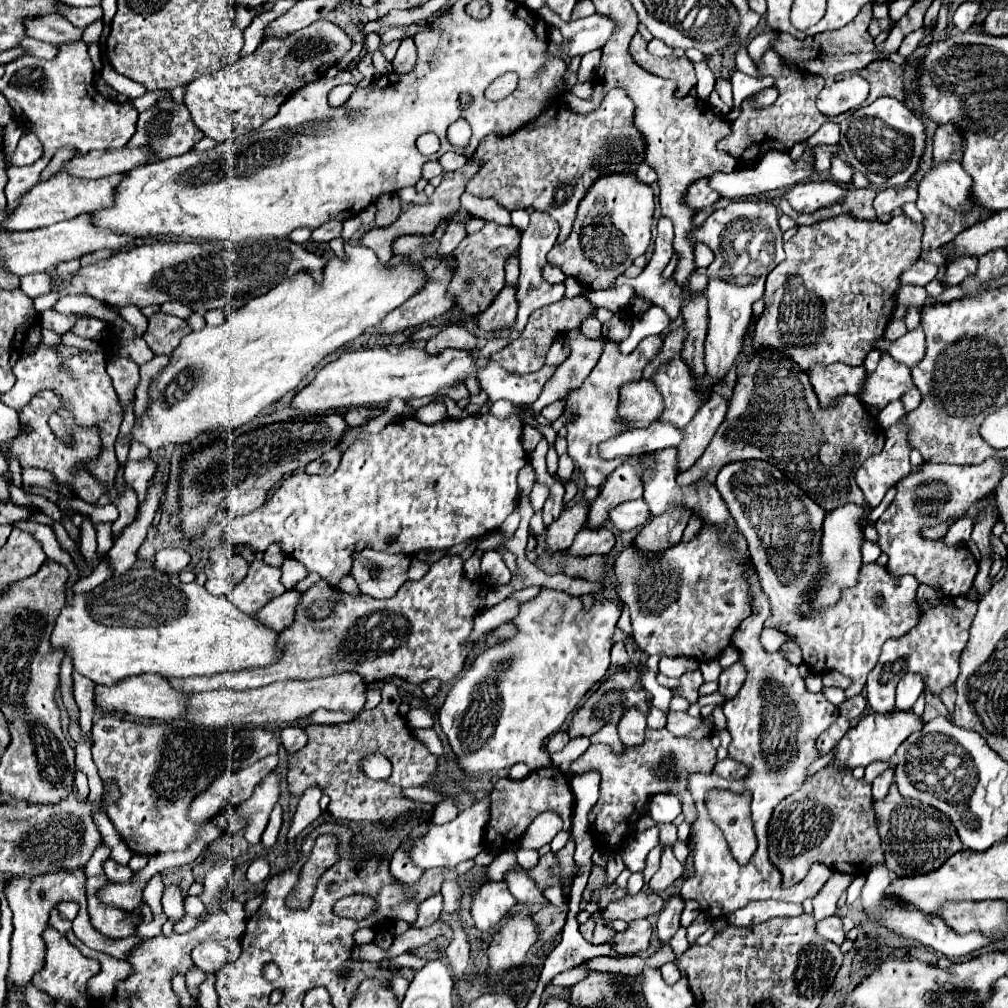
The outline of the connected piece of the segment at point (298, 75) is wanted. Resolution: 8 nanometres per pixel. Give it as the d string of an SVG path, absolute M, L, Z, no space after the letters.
M328 20L314 22L284 38L264 38L252 54L186 84L184 102L194 124L208 138L218 144L236 140L270 120L298 88L322 78L330 66L342 60L352 44L346 32Z

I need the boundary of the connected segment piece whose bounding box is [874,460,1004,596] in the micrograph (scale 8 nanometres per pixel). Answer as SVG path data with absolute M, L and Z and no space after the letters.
M992 460L978 466L922 464L916 472L898 480L896 498L874 524L878 530L878 546L884 554L888 554L886 570L894 578L912 574L920 584L944 590L944 594L948 596L964 596L970 590L978 572L978 560L970 554L966 544L948 546L942 538L928 540L922 536L922 528L930 528L932 520L956 522L964 518L970 504L988 496L996 488L1002 472L1004 466Z

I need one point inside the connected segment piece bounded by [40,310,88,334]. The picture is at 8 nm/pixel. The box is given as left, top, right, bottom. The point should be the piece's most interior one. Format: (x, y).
(60, 323)

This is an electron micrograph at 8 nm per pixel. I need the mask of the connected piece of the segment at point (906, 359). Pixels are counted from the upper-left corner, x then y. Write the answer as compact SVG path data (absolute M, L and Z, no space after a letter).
M908 332L906 336L898 338L894 342L889 342L880 338L874 346L874 349L885 351L892 354L894 360L906 364L908 368L914 368L922 358L924 358L924 332Z

